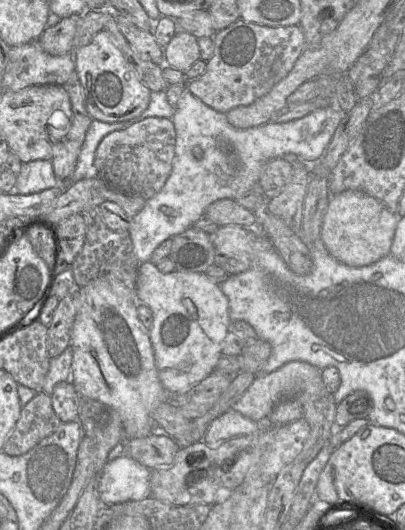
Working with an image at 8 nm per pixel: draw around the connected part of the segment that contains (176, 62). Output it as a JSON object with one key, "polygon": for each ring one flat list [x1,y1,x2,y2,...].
{"polygon":[[178,30,164,49,164,58,170,67,186,72,201,59,198,38,186,31]]}

